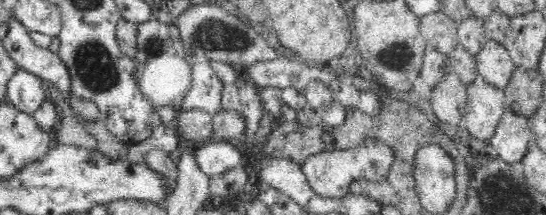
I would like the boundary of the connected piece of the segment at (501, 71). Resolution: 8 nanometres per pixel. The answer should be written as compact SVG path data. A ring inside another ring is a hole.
M488 38L476 55L478 74L496 87L504 86L513 74L515 63L502 43Z

